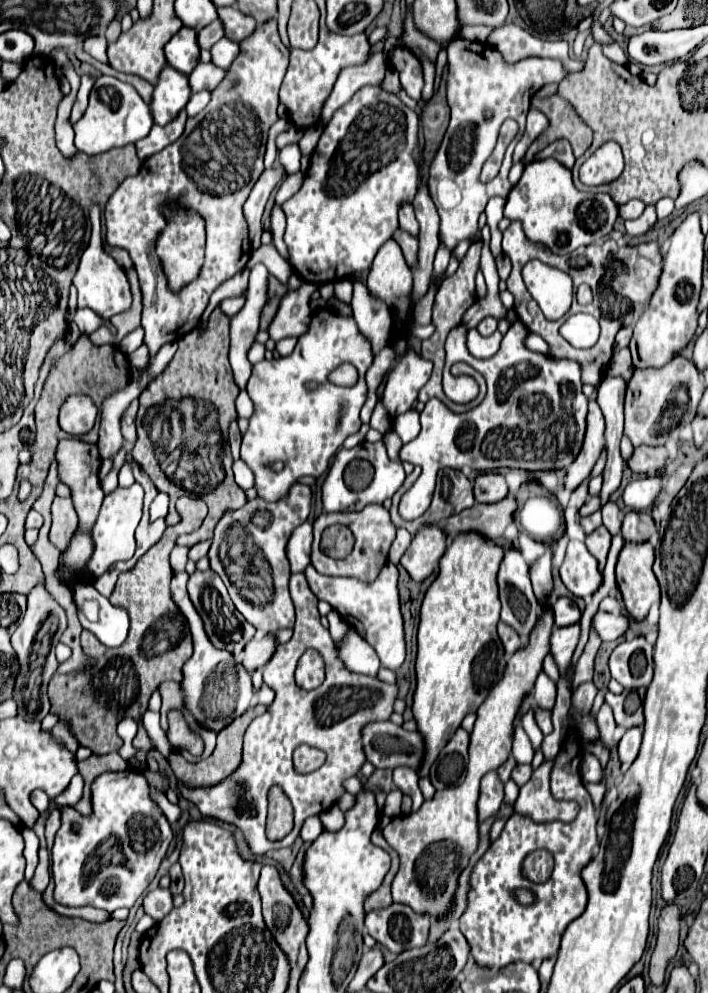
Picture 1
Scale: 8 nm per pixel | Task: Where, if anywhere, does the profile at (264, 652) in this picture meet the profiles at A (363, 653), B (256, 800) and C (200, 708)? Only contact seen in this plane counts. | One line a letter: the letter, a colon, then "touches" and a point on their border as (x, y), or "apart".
A: apart
B: touches (272, 657)
C: touches (244, 668)

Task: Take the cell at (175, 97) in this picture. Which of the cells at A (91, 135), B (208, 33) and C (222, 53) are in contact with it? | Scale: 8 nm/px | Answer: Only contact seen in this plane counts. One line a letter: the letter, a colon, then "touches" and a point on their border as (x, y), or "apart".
A: touches (151, 115)
B: apart
C: apart

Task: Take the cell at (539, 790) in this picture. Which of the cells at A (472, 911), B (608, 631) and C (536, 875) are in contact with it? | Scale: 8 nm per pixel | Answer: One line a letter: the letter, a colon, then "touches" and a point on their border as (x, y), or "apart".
A: touches (556, 799)
B: apart
C: apart

